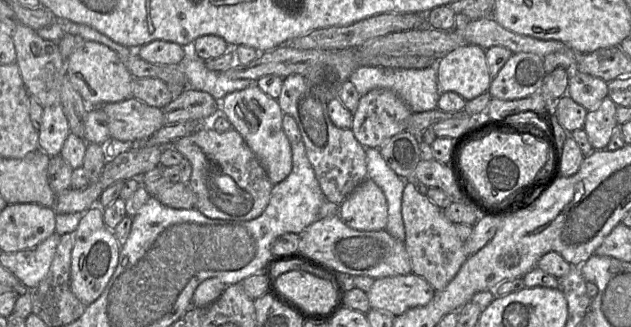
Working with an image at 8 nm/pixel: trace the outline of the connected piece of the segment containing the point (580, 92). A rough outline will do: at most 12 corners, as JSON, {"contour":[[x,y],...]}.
{"contour":[[572,70],[567,95],[587,111],[608,96],[608,82]]}

